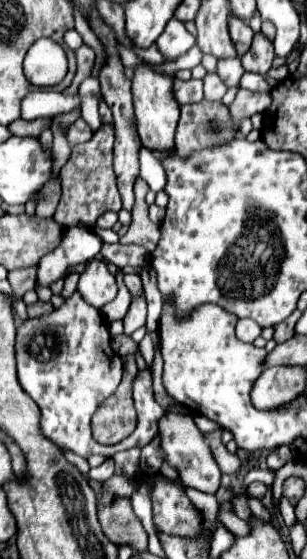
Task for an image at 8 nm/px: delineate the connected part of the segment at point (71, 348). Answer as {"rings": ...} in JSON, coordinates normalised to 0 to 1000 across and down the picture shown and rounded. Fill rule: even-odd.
{"rings":[[[254,519],[215,533],[195,551],[117,569],[85,572],[59,587],[52,601],[52,648],[59,648],[59,680],[72,694],[104,708],[130,730],[130,773],[163,791],[195,798],[195,805],[228,805],[267,819],[300,812],[332,812],[358,819],[365,812],[417,801],[476,798],[515,773],[515,748],[528,748],[534,730],[508,723],[495,701],[489,662],[469,662],[443,673],[436,683],[436,723],[450,737],[443,769],[371,798],[332,798],[300,784],[293,748],[358,705],[378,701],[397,680],[397,648],[391,637],[358,619],[352,576],[332,558],[293,547]]]}

